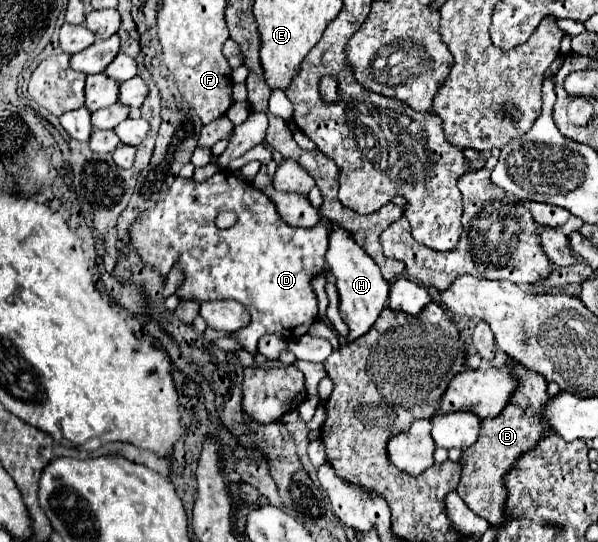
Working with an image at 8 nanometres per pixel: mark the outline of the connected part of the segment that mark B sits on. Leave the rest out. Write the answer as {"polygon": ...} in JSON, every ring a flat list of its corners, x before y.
{"polygon":[[508,358,508,360,512,370,516,372,516,390,512,392,506,408,498,416,482,419,480,436,476,444,472,444,462,454,462,462,464,462,462,478,456,488,460,498,466,502,466,506,472,512,476,512,480,518,488,520,492,526,504,520,502,510,504,510,506,490,504,490,502,476,510,470,512,462,520,454,524,454,524,450,530,450,532,446,536,446,540,438,550,434,550,430,544,430,544,424,540,422,540,410,542,410,544,398,548,398,546,378,536,370,522,366,514,358]]}

